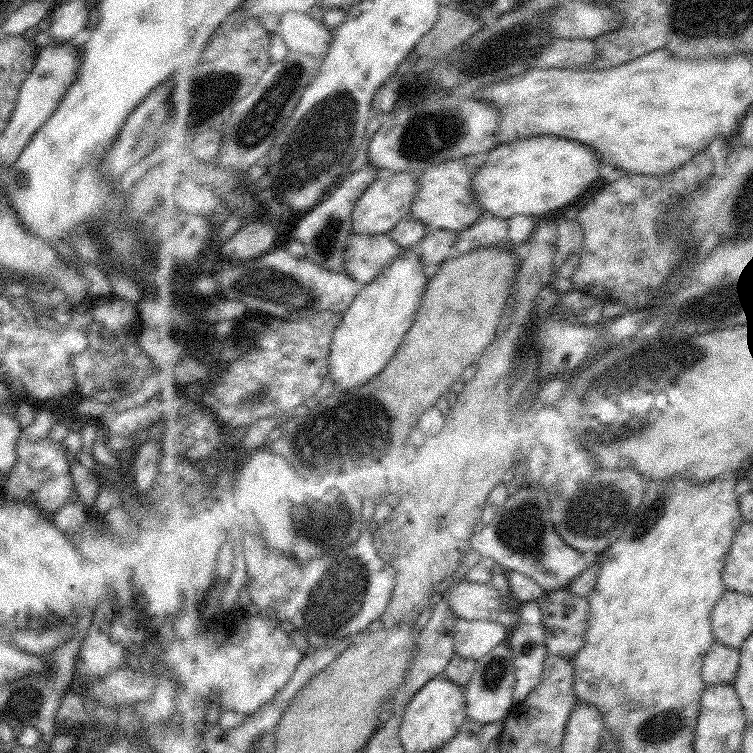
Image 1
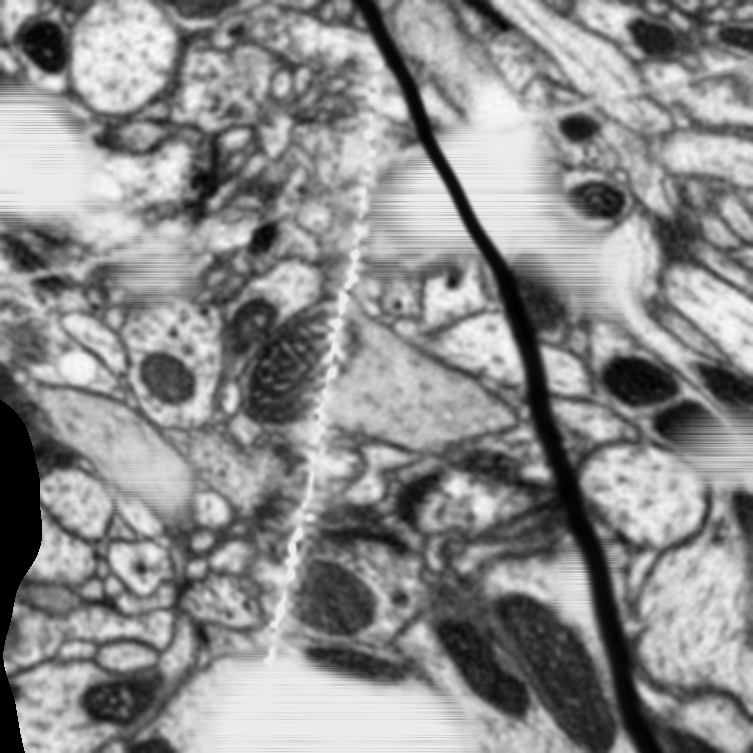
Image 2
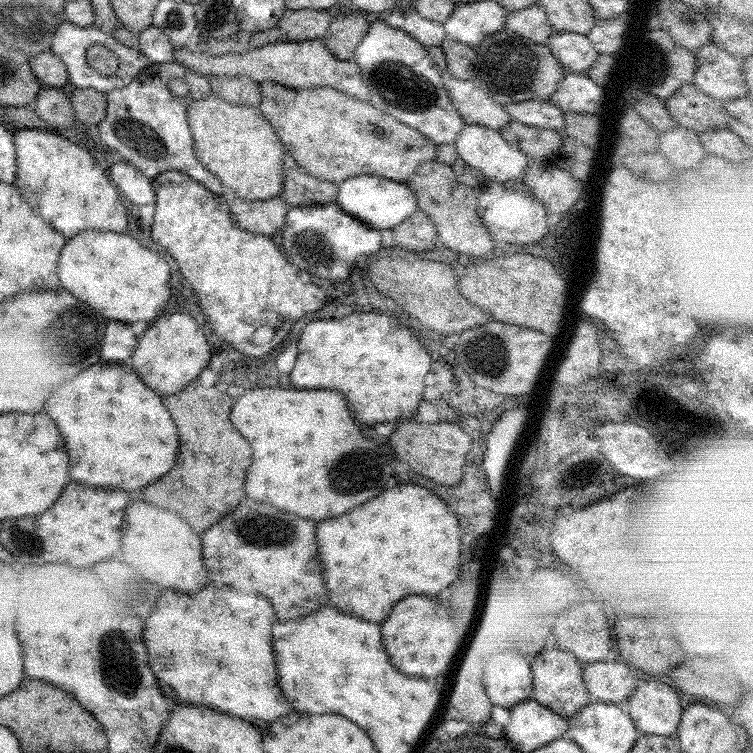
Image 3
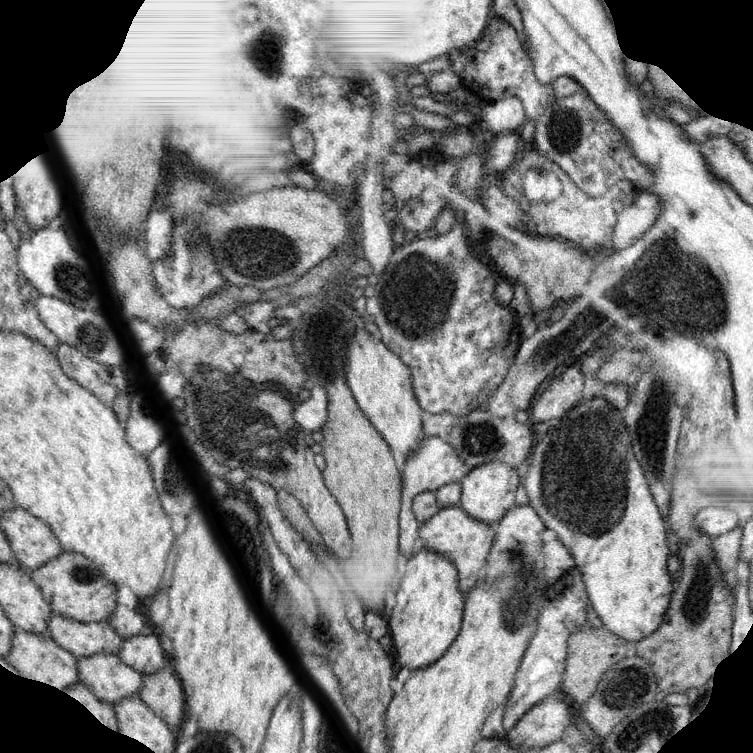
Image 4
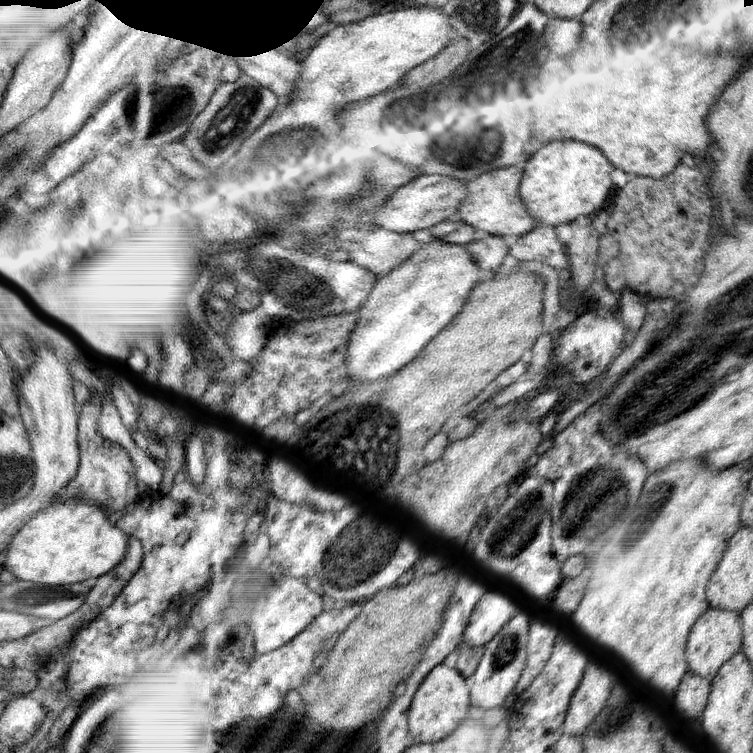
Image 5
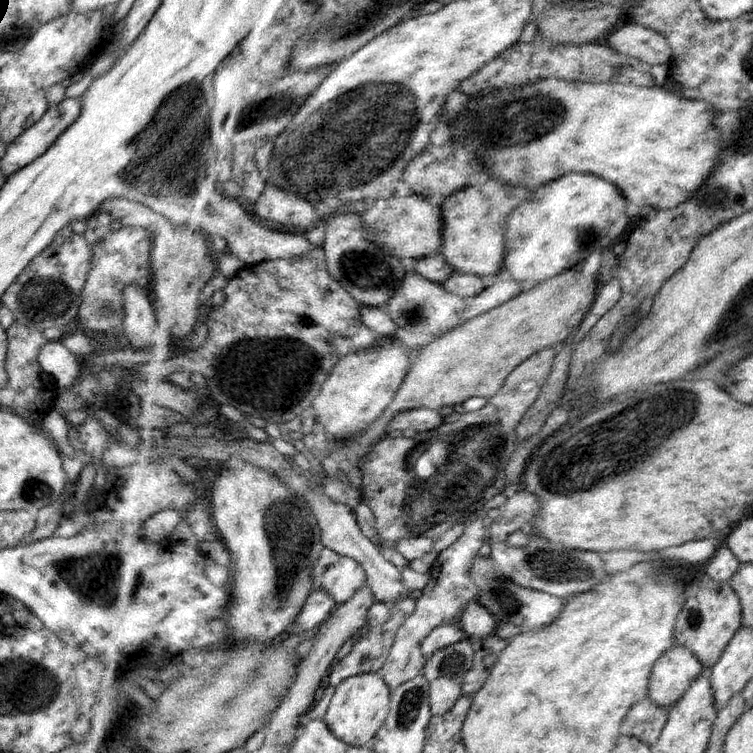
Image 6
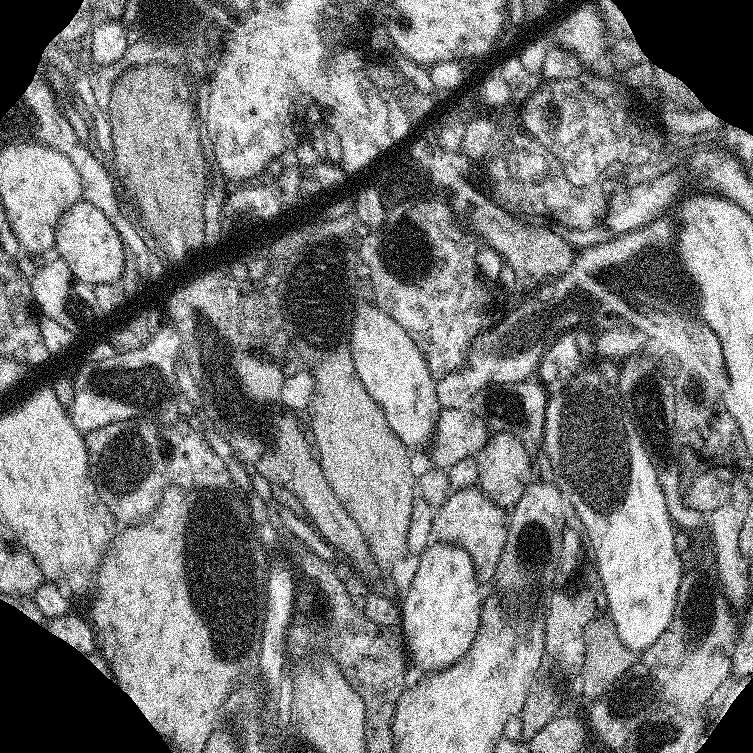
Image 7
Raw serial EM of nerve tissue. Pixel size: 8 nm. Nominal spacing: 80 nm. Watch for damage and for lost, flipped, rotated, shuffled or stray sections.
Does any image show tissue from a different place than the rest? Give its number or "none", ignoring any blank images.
3

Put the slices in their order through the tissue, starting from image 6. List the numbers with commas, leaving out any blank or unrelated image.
6, 4, 7, 1, 5, 2

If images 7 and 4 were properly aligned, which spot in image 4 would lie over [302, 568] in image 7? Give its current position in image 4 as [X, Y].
[304, 580]

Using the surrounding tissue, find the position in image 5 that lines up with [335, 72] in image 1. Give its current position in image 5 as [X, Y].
[301, 99]

